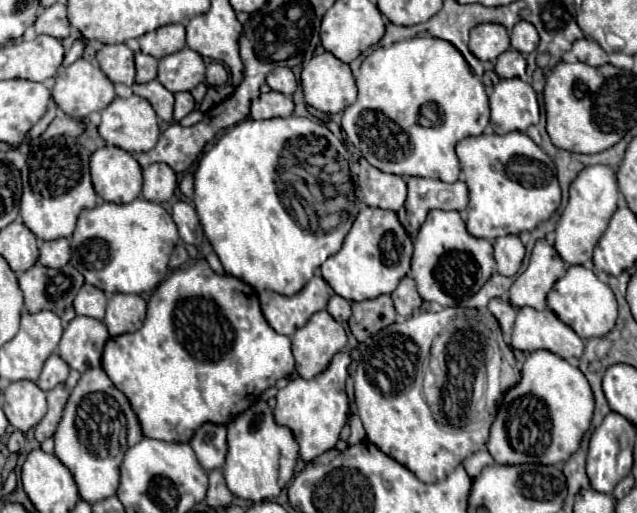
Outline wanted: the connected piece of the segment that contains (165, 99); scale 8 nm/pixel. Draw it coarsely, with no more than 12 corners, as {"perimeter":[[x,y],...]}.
{"perimeter":[[156,79],[134,83],[134,93],[148,99],[156,115],[172,121],[174,95]]}

